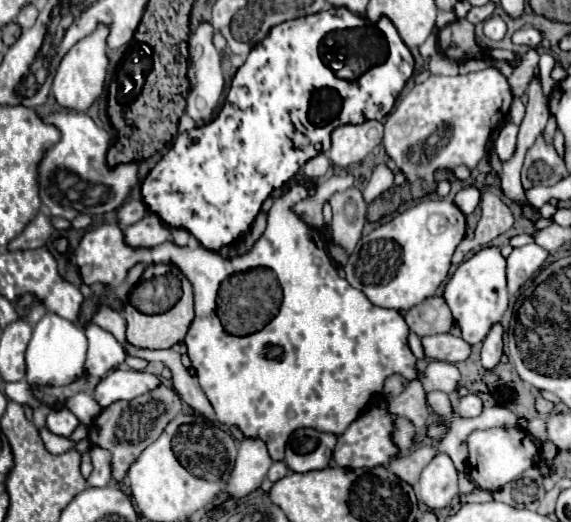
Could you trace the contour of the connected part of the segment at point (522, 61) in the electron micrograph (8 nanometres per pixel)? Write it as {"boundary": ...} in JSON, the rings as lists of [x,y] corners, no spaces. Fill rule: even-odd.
{"boundary":[[[528,49],[526,53],[520,55],[518,59],[518,65],[514,69],[514,73],[510,75],[510,89],[512,89],[512,95],[514,97],[522,97],[534,71],[538,67],[538,53],[536,49]]]}

